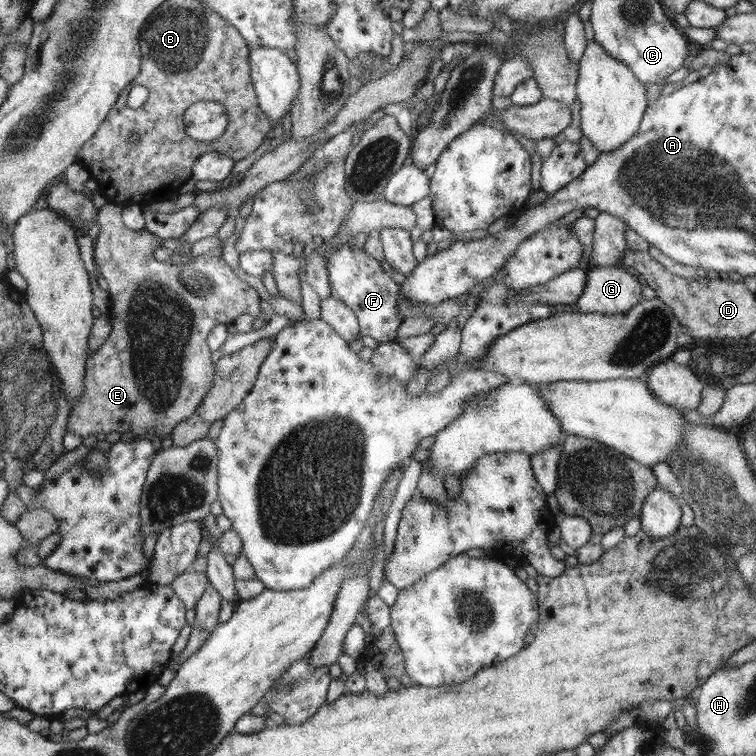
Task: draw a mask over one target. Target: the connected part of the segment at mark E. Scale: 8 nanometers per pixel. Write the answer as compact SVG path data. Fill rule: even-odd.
M109 201L99 202L99 211L95 221L99 224L99 234L94 239L94 260L99 273L106 279L109 296L112 301L112 305L108 311L108 316L111 319L111 333L106 342L102 343L96 352L91 352L88 360L86 360L86 376L84 376L84 392L82 392L82 398L76 402L76 406L72 408L72 412L69 413L67 421L67 431L78 435L82 438L86 436L98 435L104 433L106 436L109 433L117 432L125 434L132 432L138 440L149 440L153 436L159 437L161 440L168 438L172 430L176 427L176 424L188 420L192 414L196 412L196 408L200 406L200 402L204 400L204 396L210 392L212 388L212 382L214 382L214 374L216 374L215 364L211 360L211 350L208 348L206 342L207 336L210 334L212 328L218 324L233 324L235 318L238 318L242 312L248 312L250 316L254 318L259 317L263 311L260 308L260 296L255 289L250 287L246 281L242 281L234 274L230 265L226 263L222 258L217 256L204 256L199 255L192 261L185 258L182 262L176 261L159 261L154 257L154 249L161 246L161 242L157 240L158 236L147 231L145 228L141 231L134 231L124 226L123 219L121 218L121 212L123 204L110 203Z

